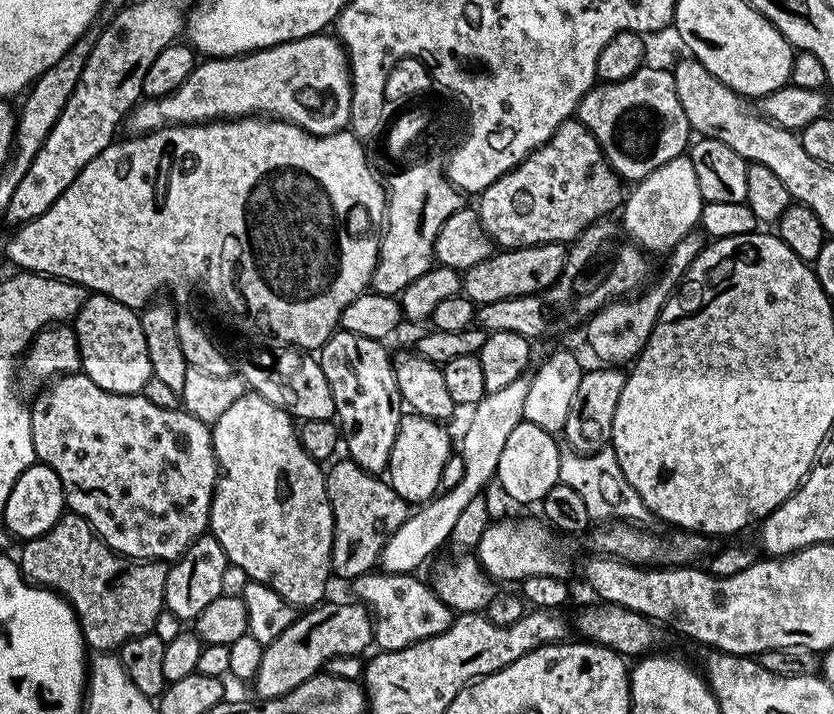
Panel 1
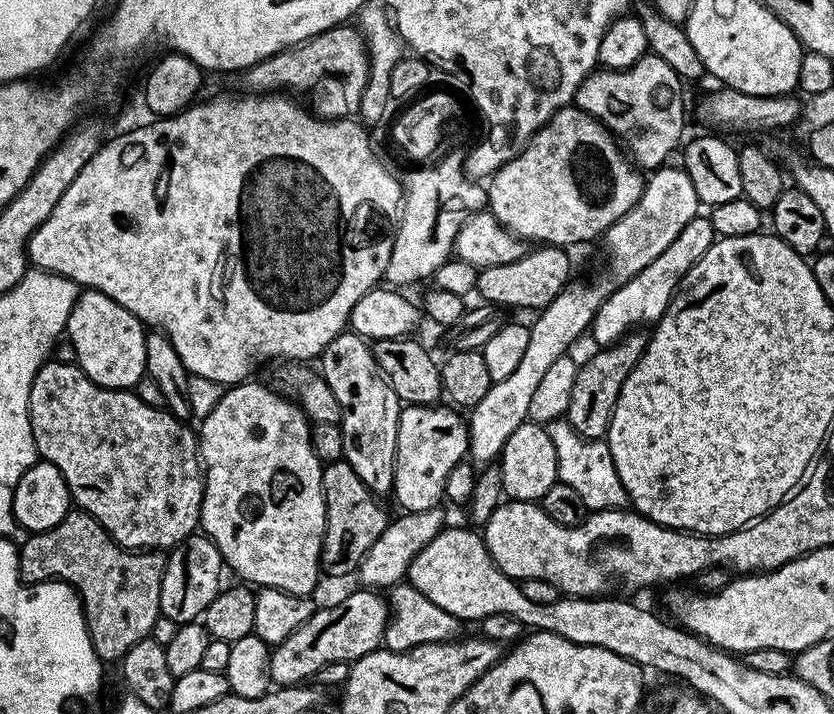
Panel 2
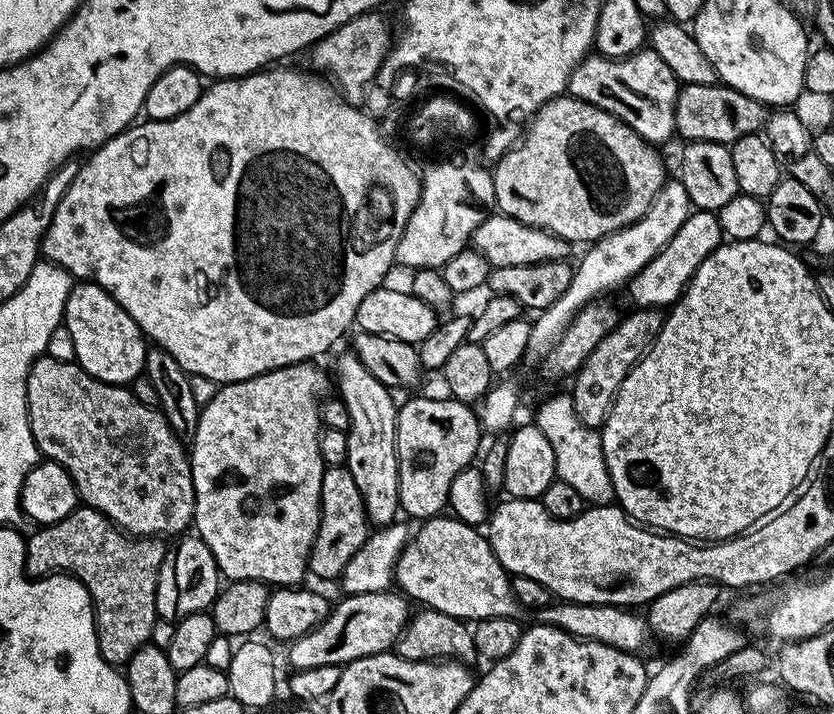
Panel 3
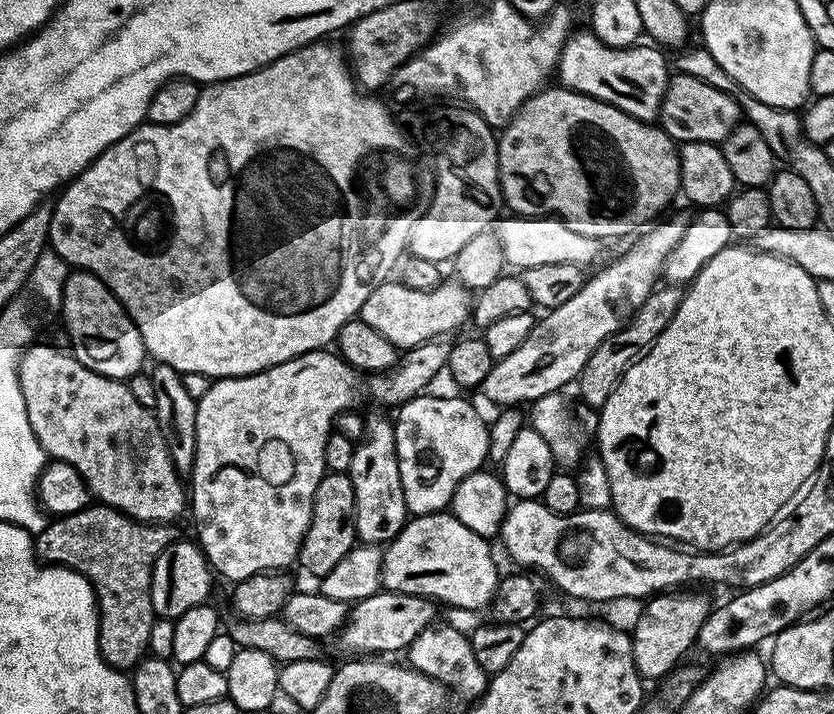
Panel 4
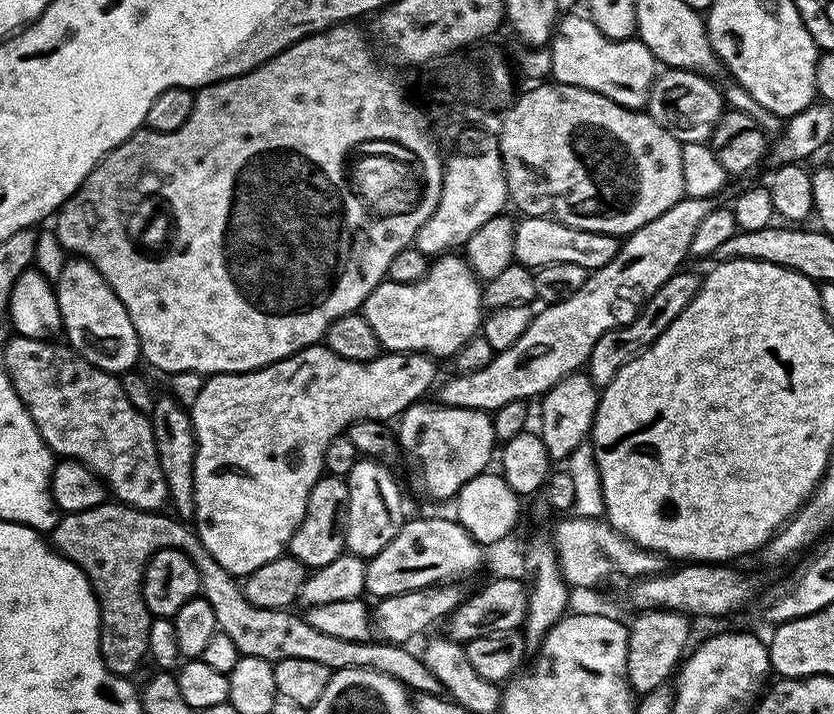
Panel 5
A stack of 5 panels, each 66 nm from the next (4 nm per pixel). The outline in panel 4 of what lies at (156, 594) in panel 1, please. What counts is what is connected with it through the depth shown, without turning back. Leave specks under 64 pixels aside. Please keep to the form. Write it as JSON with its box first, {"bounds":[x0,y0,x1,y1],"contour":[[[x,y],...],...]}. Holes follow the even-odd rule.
{"bounds":[35,502,172,670],"contour":[[[92,502],[87,508],[74,514],[55,517],[41,532],[35,533],[37,560],[46,564],[59,562],[65,568],[80,572],[90,582],[96,595],[96,606],[100,610],[98,646],[102,658],[112,668],[132,670],[145,659],[150,642],[150,630],[153,622],[158,619],[152,608],[152,571],[158,554],[162,554],[162,550],[166,550],[166,546],[172,544],[172,530],[167,524],[143,524],[140,520],[132,520],[126,514],[122,514],[117,508]]]}

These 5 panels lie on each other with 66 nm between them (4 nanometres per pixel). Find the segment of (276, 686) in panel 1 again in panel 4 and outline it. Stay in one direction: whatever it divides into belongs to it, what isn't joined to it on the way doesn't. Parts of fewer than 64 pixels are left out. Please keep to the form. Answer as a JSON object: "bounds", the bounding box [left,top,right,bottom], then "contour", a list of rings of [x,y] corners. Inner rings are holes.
{"bounds":[338,590,437,654],"contour":[[[379,590],[372,597],[351,605],[348,618],[338,633],[340,648],[348,654],[388,654],[403,653],[437,619],[437,601],[418,594],[402,594]]]}

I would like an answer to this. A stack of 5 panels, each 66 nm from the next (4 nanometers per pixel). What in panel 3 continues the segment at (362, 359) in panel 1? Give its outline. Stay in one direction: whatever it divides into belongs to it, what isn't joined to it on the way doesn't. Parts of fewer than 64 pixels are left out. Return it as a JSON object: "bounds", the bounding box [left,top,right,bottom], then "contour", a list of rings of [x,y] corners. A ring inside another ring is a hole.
{"bounds":[334,350,401,526],"contour":[[[345,350],[336,360],[334,388],[338,399],[344,403],[352,421],[348,427],[347,467],[358,485],[368,511],[368,519],[373,525],[383,526],[393,523],[401,515],[400,491],[398,490],[398,454],[396,453],[396,413],[397,401],[392,401],[393,393],[366,366],[362,366],[356,353]]]}

